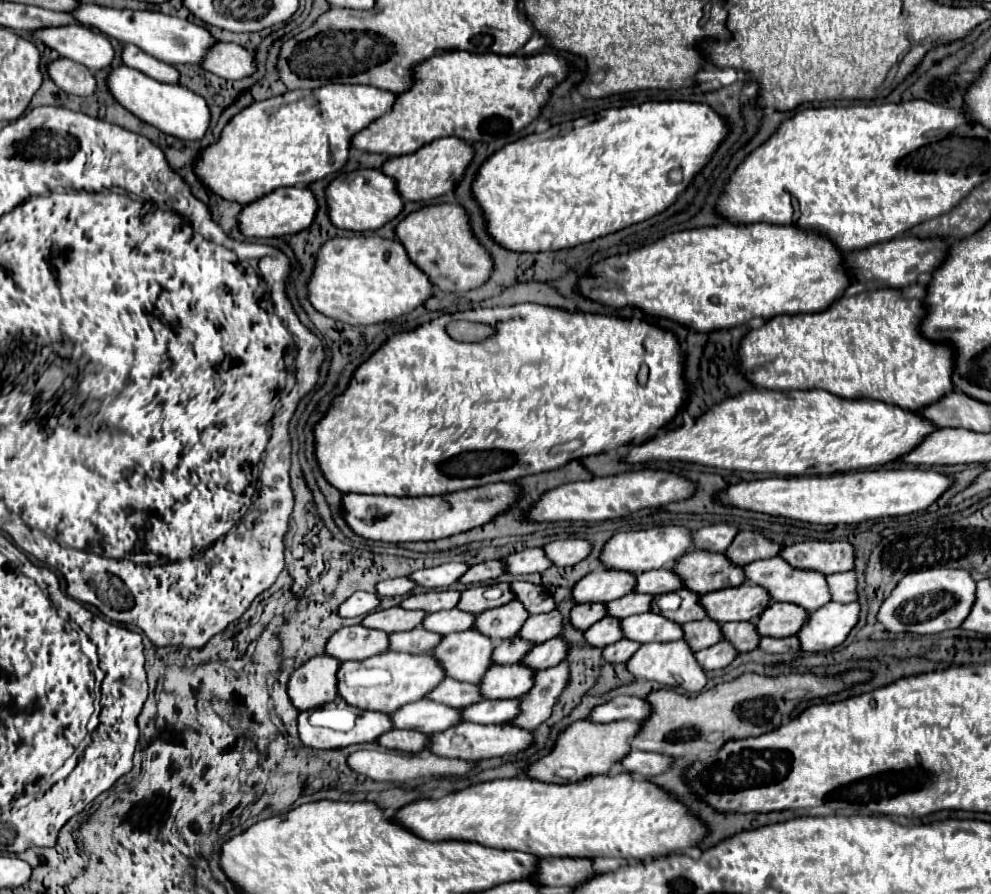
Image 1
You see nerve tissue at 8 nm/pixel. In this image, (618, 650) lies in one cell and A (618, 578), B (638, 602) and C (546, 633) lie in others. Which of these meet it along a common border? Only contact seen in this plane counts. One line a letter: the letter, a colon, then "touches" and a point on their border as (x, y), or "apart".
A: apart
B: apart
C: apart

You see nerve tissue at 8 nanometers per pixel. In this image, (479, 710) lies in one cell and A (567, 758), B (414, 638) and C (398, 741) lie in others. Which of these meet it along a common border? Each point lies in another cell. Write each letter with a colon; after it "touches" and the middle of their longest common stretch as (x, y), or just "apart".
A: apart
B: apart
C: apart

